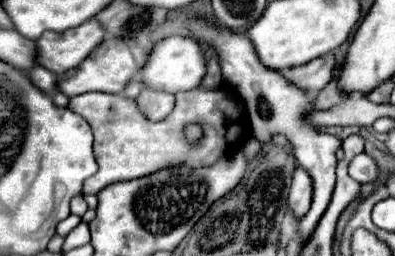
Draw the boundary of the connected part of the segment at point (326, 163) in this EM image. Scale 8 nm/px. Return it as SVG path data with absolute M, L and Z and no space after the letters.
M199 18L191 20L189 28L195 38L205 40L209 46L215 46L215 50L221 58L223 82L227 82L229 86L235 86L235 92L239 96L243 96L253 136L259 142L271 142L271 138L275 134L283 134L293 144L293 154L297 156L299 166L303 166L307 172L311 172L313 204L301 220L301 234L303 234L303 240L307 240L331 200L331 194L335 188L335 164L337 164L335 150L341 146L341 140L337 136L317 132L317 128L307 122L307 114L311 110L315 96L309 92L303 92L303 88L291 84L283 76L281 70L271 70L271 68L263 66L263 62L259 60L259 56L255 52L255 46L251 46L251 40L247 36L235 34L229 30L219 30L217 26L211 26Z

